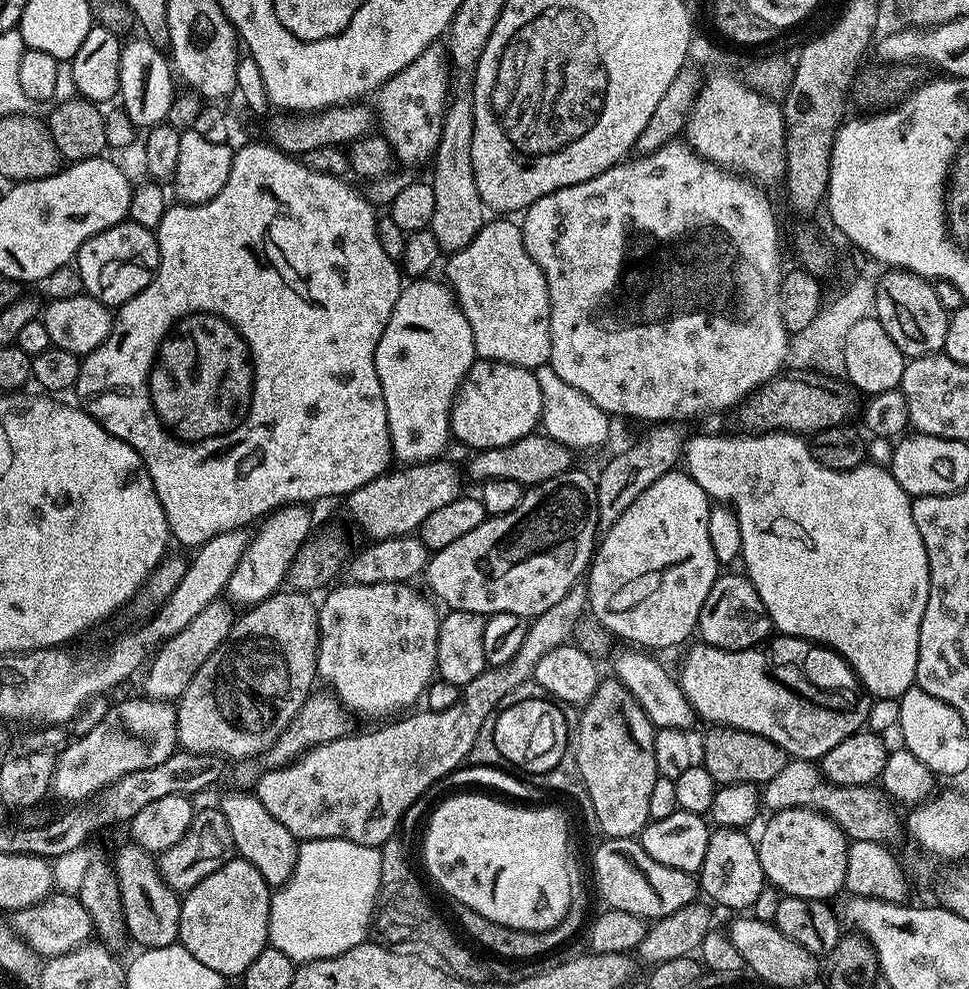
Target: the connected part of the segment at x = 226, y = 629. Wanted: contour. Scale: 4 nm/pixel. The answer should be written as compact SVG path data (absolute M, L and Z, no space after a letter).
M223 599L210 602L210 606L206 606L206 610L202 610L202 614L198 614L198 618L194 618L194 622L186 626L186 630L178 630L178 634L174 634L156 649L154 655L147 661L146 671L143 673L143 676L145 675L143 695L147 699L169 702L179 700L186 686L190 686L190 678L198 674L202 662L206 662L206 658L210 658L210 654L218 650L218 646L222 646L222 642L230 634L234 623L231 610L233 611Z

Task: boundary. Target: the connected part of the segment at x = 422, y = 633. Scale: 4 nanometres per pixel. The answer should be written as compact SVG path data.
M411 583L338 584L331 589L333 592L318 604L316 621L320 631L320 641L316 651L317 677L321 681L325 680L336 691L335 699L349 713L352 711L360 716L392 718L399 713L396 712L399 708L411 709L413 707L411 704L423 697L437 675L436 659L441 618L441 613L436 612L437 605L427 595L424 597L422 593L415 592Z

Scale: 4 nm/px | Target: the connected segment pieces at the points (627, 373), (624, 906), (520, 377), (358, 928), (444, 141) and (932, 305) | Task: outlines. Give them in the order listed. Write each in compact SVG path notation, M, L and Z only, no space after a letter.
M673 142L662 146L656 152L651 152L649 156L639 155L635 159L630 164L628 164L629 162L618 163L610 170L606 170L581 184L566 186L554 194L546 194L542 198L538 198L538 202L531 204L523 213L524 245L530 258L534 258L534 262L538 262L542 274L546 278L546 286L550 290L550 358L548 363L568 385L574 386L574 390L582 390L582 394L586 394L586 398L590 398L590 402L594 402L594 406L598 406L603 412L609 413L613 417L633 416L636 420L652 420L648 422L680 422L676 420L688 420L691 416L704 416L707 412L724 412L727 408L734 407L739 400L745 399L744 401L747 401L769 380L779 377L786 364L790 333L782 322L782 306L780 305L782 267L780 268L780 232L776 229L776 216L772 213L771 206L752 189L755 187L751 183L725 169L716 167L715 164L708 163L707 160L701 159L688 147L687 143Z
M604 838L601 841L592 856L592 876L596 879L596 892L608 908L634 914L646 922L655 922L697 899L697 877L691 872L674 870L670 866L662 866L662 862L654 862L654 858L642 850L639 839Z
M477 359L464 376L464 383L460 386L458 396L459 399L452 407L452 436L460 439L468 450L497 448L510 442L518 442L518 438L526 438L537 431L544 415L542 390L538 390L535 371L513 364L503 364L497 360Z
M305 840L297 847L296 865L285 884L272 892L268 942L271 947L282 950L293 962L325 960L369 939L368 928L373 927L376 898L380 895L382 858L380 848L358 846L349 840Z
M464 94L464 96L453 95L447 108L444 109L444 125L442 126L442 134L440 135L440 141L436 147L436 154L434 157L434 165L436 169L432 172L430 177L430 183L434 190L434 218L432 219L432 226L430 231L434 234L434 238L438 238L438 246L441 253L451 254L462 250L466 246L470 246L470 242L474 242L474 238L482 231L486 223L486 209L482 202L482 194L478 194L478 182L474 180L474 158L472 157L472 139L474 138L474 110L472 109L472 97L471 95Z
M888 270L883 273L877 286L875 319L880 321L882 330L894 338L894 346L904 352L905 357L930 356L939 353L946 342L946 330L950 313L942 310L942 302L938 302L935 287L923 276L913 276L903 270Z

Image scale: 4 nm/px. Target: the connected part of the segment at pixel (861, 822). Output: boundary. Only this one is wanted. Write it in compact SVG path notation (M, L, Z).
M789 759L779 774L774 774L770 782L762 785L762 804L765 809L768 808L769 813L791 808L808 808L811 812L820 812L823 816L829 816L844 831L849 841L887 841L887 836L891 834L892 827L896 824L896 816L891 808L893 805L879 787L863 784L854 786L829 784L821 775L819 767L811 760Z

